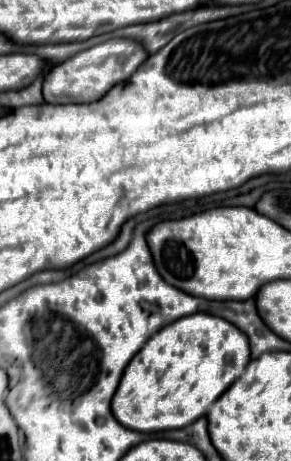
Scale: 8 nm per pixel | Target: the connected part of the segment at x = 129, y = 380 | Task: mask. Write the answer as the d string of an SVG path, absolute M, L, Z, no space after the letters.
M191 314L161 328L127 364L111 410L119 424L137 432L185 428L241 376L251 360L249 340L231 322L211 314Z

